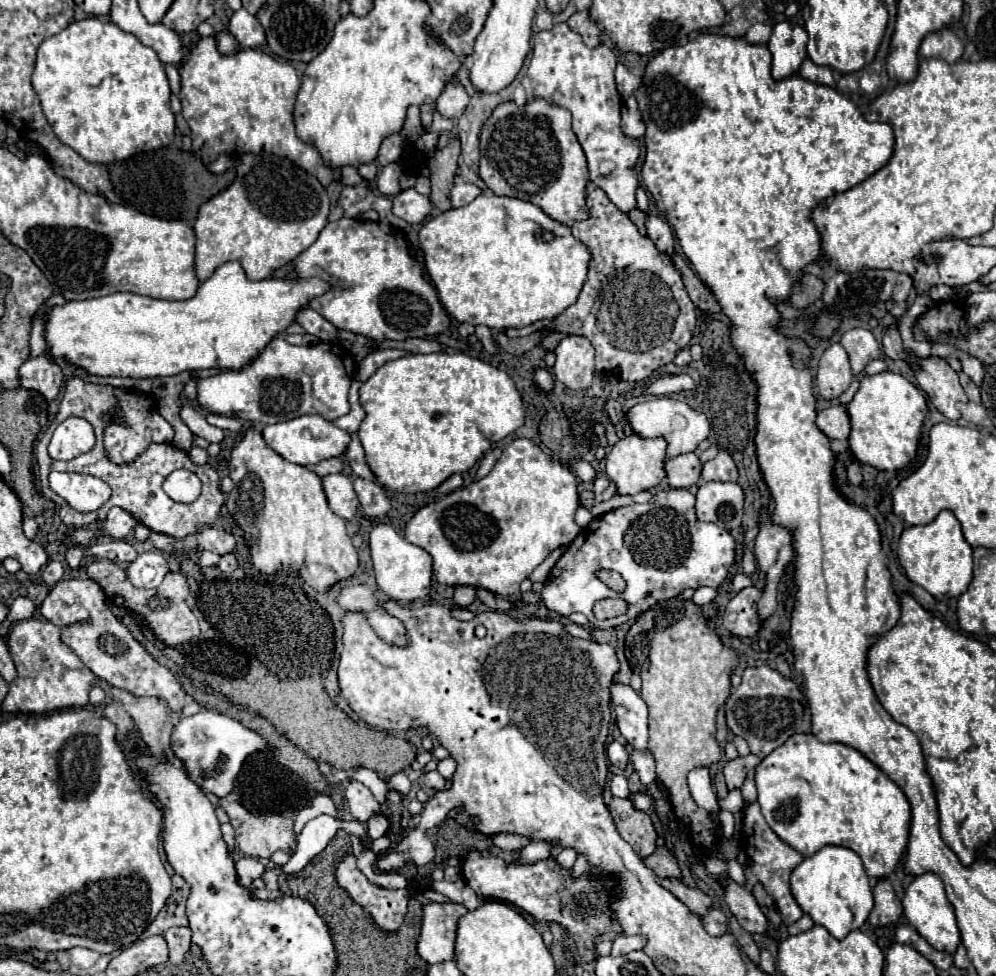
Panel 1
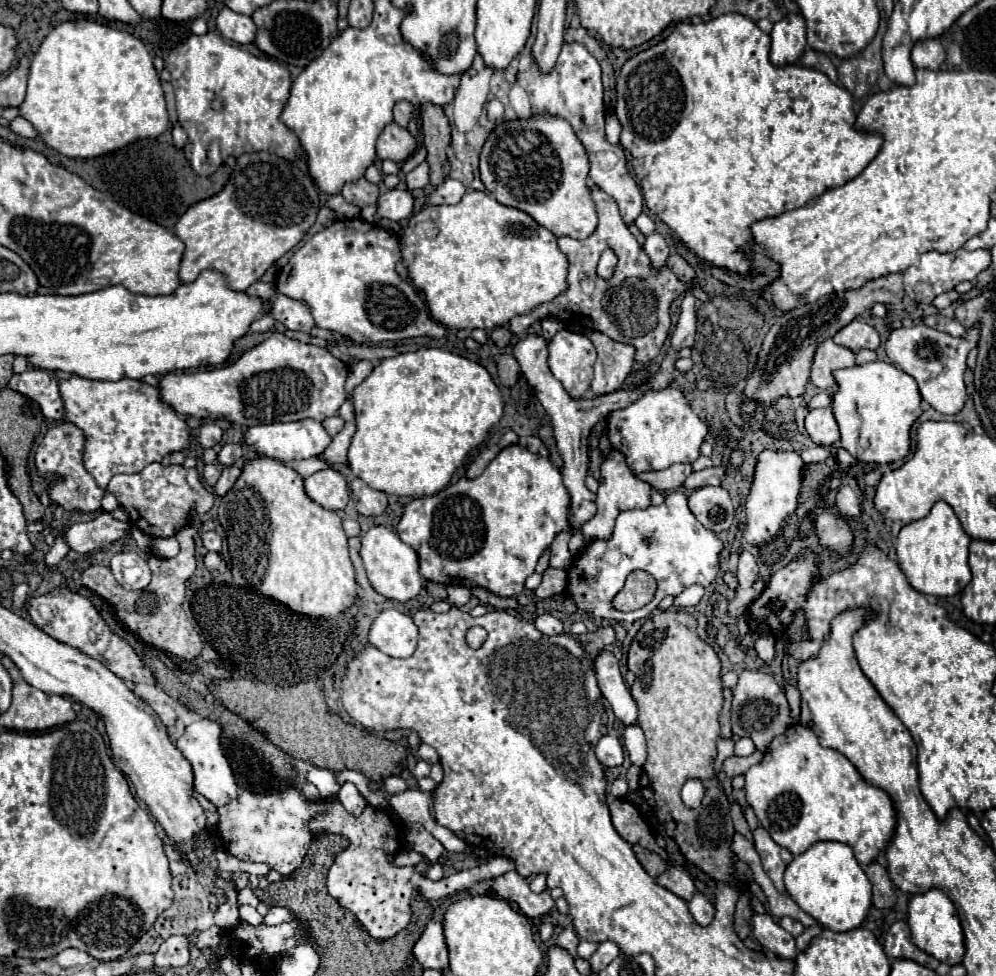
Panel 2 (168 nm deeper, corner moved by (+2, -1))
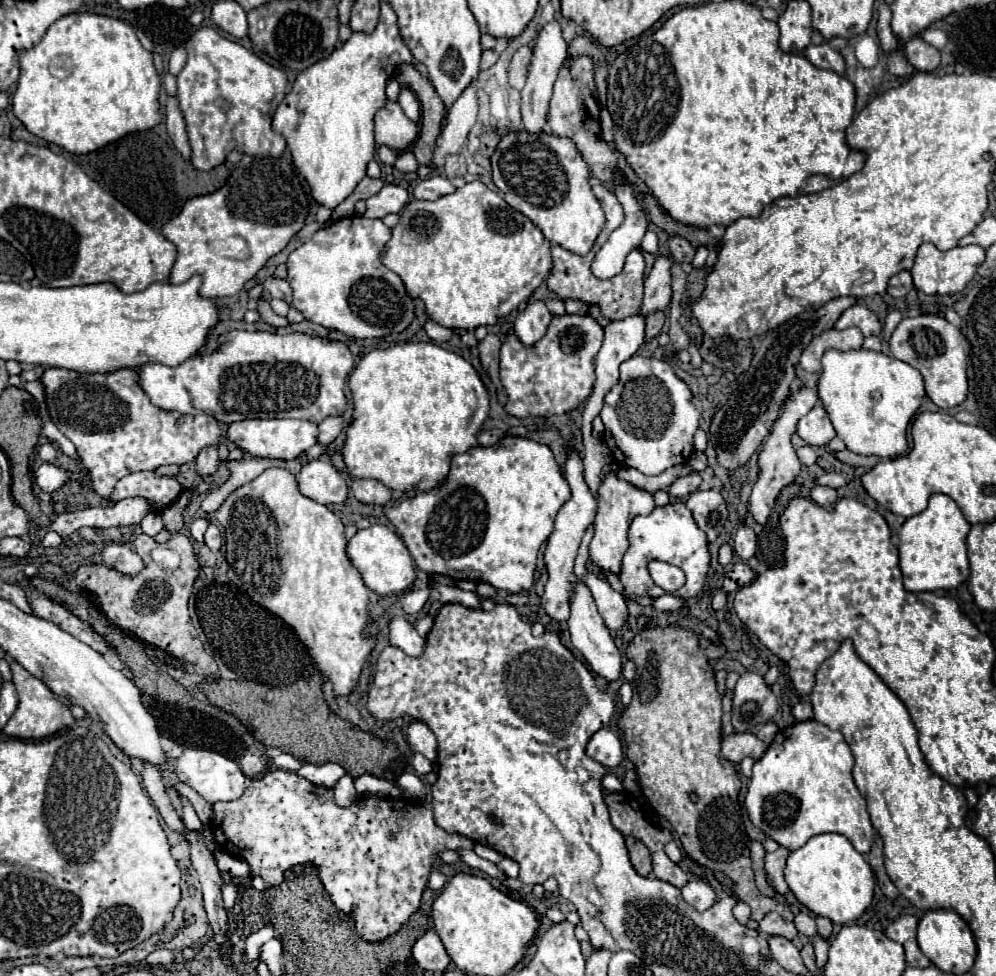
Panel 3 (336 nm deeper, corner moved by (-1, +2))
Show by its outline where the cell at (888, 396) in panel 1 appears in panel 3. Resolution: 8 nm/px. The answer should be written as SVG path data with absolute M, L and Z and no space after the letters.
M827 350L819 378L819 400L823 402L837 436L861 456L895 458L907 452L907 426L919 410L925 388L923 376L913 366L871 350Z

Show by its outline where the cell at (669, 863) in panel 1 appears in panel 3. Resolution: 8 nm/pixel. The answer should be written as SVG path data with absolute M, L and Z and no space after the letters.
M631 836L625 838L625 842L627 842L629 858L631 858L631 864L635 866L635 870L641 876L649 876L651 874L651 852L649 852L649 848L641 840L635 840Z

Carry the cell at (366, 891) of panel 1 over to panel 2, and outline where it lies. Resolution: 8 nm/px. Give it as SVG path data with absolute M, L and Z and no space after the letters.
M288 785L278 793L252 793L244 791L240 797L230 801L224 807L218 807L220 821L218 833L224 849L242 859L264 863L270 869L278 871L282 877L288 877L302 863L304 855L310 849L314 835L318 833L336 833L346 835L350 845L336 855L332 867L328 869L326 887L328 893L348 911L352 911L360 925L368 931L368 935L376 941L384 941L402 931L410 921L410 903L416 895L428 899L442 899L446 895L454 895L462 889L472 887L478 881L494 879L514 869L514 861L506 857L494 857L490 863L482 865L482 869L468 869L462 873L452 873L442 881L430 881L420 875L416 867L396 867L396 837L400 835L396 823L388 817L388 813L366 805L364 811L354 817L344 811L338 799L316 799L308 801L302 793Z

